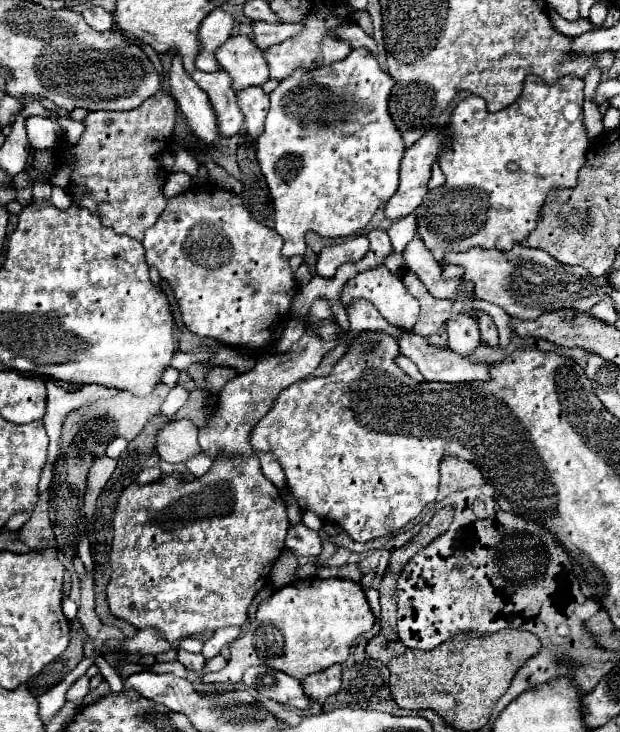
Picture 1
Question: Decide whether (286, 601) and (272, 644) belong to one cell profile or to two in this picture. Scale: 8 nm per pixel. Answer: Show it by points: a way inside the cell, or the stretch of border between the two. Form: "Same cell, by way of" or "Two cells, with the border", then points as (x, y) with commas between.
Same cell, by way of (265, 619)

